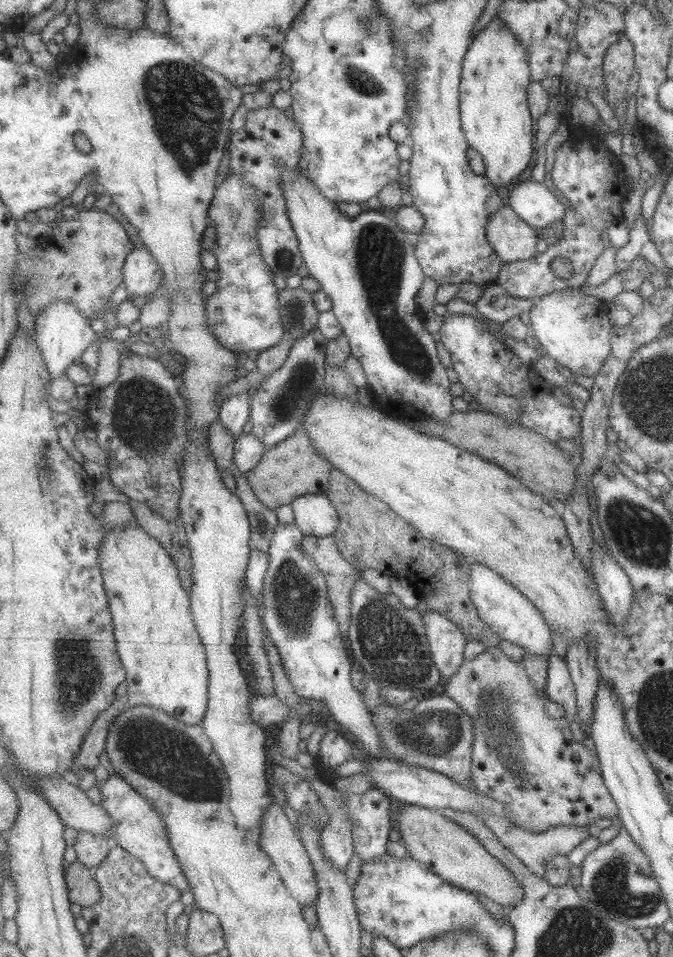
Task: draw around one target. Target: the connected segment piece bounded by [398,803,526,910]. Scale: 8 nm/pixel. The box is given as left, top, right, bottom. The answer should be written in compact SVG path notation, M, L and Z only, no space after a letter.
M409 804L398 811L399 830L410 855L436 871L453 885L478 892L501 904L507 910L526 898L522 881L484 843L462 824L448 818L441 810Z

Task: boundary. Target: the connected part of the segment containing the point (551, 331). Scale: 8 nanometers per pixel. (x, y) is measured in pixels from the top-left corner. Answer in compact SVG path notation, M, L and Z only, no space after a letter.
M578 287L546 294L536 302L537 306L531 313L533 330L548 354L575 375L594 378L606 358L611 356L613 348L607 303L601 302L592 294L584 294Z

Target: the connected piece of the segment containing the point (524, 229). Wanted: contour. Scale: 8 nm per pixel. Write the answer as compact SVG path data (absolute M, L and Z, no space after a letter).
M510 205L501 209L490 221L488 237L506 262L530 260L539 253L539 232L520 217Z

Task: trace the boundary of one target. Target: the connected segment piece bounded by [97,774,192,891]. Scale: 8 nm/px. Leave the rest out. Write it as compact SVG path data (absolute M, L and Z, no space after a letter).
M120 774L110 777L107 781L98 782L97 787L102 790L103 800L101 804L116 819L116 826L112 828L112 834L110 834L110 838L113 838L115 845L126 848L144 861L148 870L156 878L178 886L180 890L192 890L192 883L184 873L182 863L180 863L180 859L176 855L176 849L172 845L170 833L168 833L168 823L162 817L162 813L152 805L152 801L145 798Z

